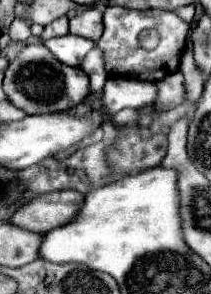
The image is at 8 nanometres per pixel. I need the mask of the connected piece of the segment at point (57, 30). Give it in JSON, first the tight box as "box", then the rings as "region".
{"box":[41,16,69,40],"region":[[[61,16],[57,20],[53,20],[51,24],[45,26],[43,34],[41,34],[41,40],[47,40],[47,38],[53,38],[53,36],[63,36],[69,32],[69,26],[67,26],[67,16]]]}

